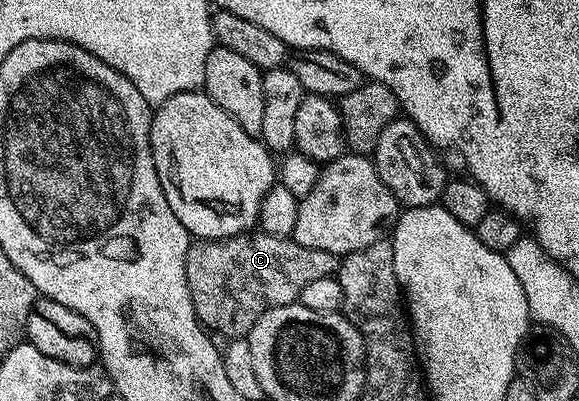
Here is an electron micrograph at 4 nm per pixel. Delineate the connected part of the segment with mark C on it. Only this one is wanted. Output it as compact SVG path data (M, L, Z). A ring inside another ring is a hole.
M260 229L226 239L198 239L190 242L185 258L187 289L191 293L197 319L206 331L221 333L227 340L248 336L255 321L259 321L259 317L263 317L267 309L298 302L304 286L319 277L336 276L338 266L338 256L323 249L307 249L291 237L280 239L267 235Z

